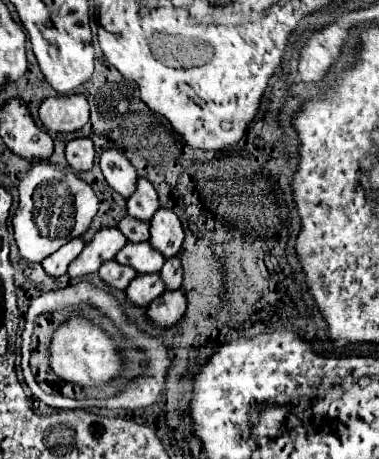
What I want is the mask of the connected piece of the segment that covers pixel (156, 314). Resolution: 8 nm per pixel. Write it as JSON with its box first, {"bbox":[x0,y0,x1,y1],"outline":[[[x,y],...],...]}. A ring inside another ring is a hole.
{"bbox":[148,289,186,327],"outline":[[[176,289],[176,291],[164,291],[160,297],[156,297],[148,305],[148,317],[160,325],[160,327],[170,327],[178,323],[186,311],[186,291]]]}

